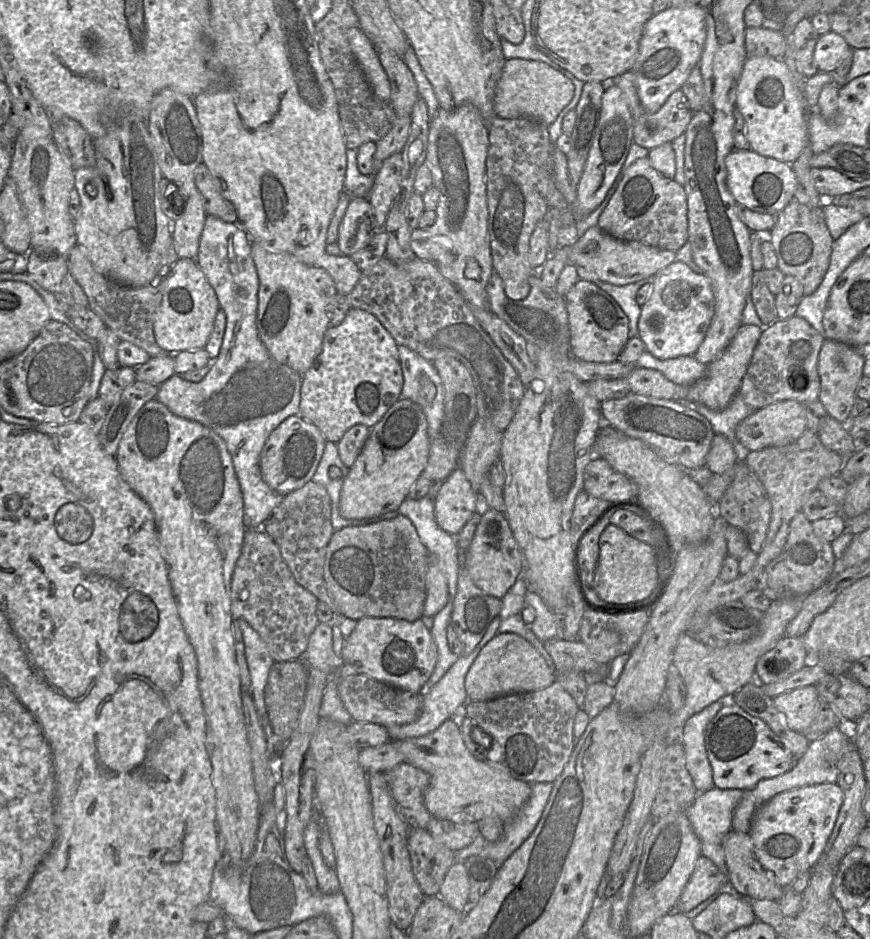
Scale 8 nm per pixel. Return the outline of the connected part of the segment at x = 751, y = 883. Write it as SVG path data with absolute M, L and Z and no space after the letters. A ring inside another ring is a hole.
M731 830L726 838L724 850L729 883L734 893L747 899L778 901L782 897L785 889L776 882L774 873L764 868L758 860L750 833Z

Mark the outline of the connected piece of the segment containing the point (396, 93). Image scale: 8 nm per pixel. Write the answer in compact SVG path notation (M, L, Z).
M377 50L390 83L390 104L396 115L410 115L420 97L414 77L403 59L389 51Z

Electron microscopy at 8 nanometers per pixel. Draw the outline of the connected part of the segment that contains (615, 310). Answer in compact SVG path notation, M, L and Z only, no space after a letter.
M578 279L564 296L570 332L570 354L580 360L611 363L629 339L628 318L618 303L595 284Z

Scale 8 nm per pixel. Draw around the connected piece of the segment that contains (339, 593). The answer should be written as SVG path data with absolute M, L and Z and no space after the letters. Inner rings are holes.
M403 515L334 531L327 545L324 581L344 618L388 617L415 621L423 616L429 554L413 523Z

